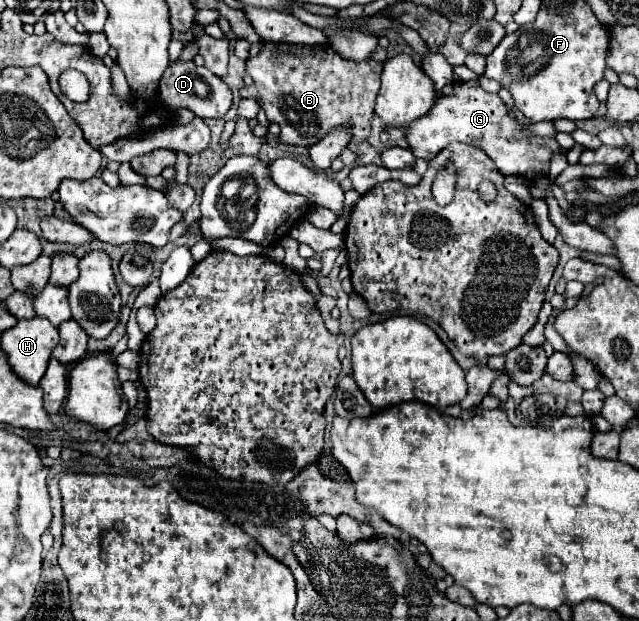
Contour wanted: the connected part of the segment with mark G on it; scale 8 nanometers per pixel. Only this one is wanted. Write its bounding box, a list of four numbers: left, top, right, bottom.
[407,81,567,183]

